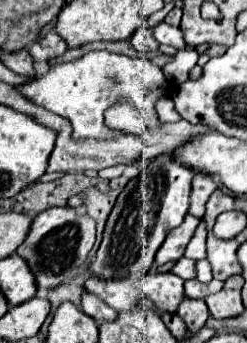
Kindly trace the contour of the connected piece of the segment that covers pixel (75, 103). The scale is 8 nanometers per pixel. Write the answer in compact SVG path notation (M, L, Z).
M105 50L89 52L79 60L51 66L45 76L33 78L31 82L17 88L31 102L65 116L73 126L75 138L115 138L121 136L105 126L103 112L109 104L113 104L119 96L133 102L137 110L143 114L155 114L155 102L165 96L171 86L163 74L163 70L147 58L129 58L121 54L111 54Z

